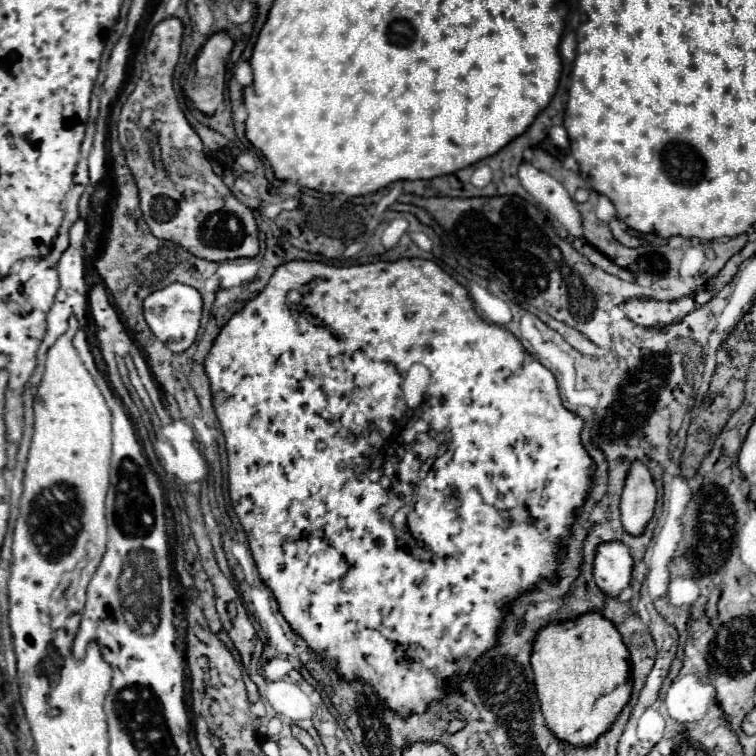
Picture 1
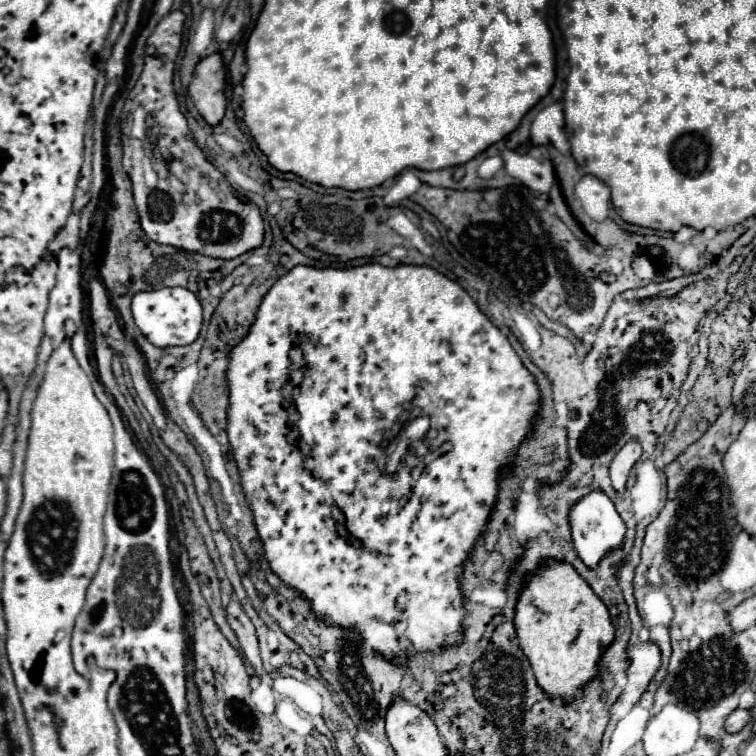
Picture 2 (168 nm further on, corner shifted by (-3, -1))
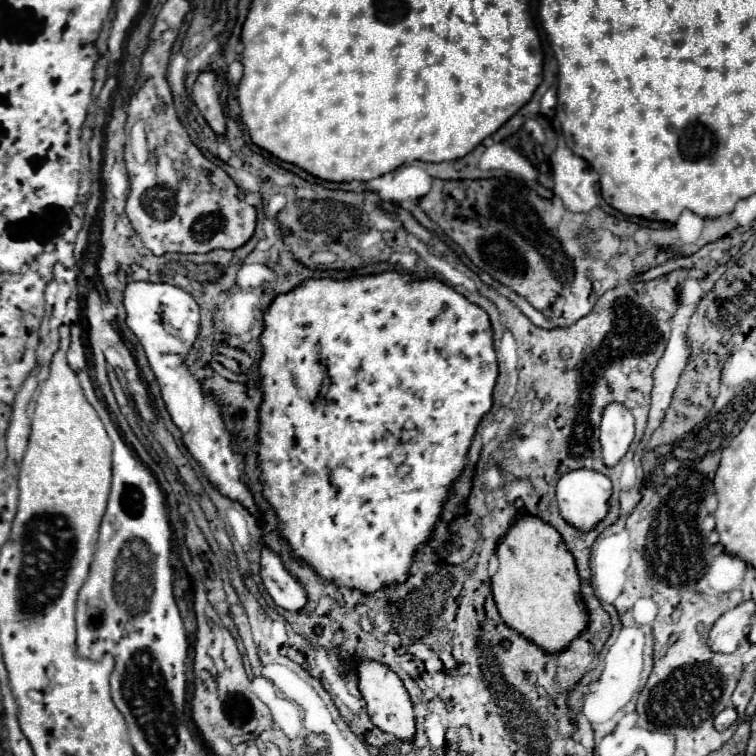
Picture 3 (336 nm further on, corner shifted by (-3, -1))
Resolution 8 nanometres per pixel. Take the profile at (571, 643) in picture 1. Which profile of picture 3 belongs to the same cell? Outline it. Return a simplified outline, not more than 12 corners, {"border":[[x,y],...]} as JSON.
{"border":[[520,515],[496,545],[508,627],[560,651],[588,627],[576,563],[550,523]]}

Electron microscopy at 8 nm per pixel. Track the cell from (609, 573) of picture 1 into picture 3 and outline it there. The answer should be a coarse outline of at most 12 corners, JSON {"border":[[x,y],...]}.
{"border":[[594,469],[560,477],[562,517],[590,531],[608,511],[610,479]]}

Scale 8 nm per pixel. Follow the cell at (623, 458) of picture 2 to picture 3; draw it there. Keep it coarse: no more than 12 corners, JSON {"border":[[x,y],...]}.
{"border":[[608,403],[600,421],[602,459],[616,465],[634,439],[634,417]]}

